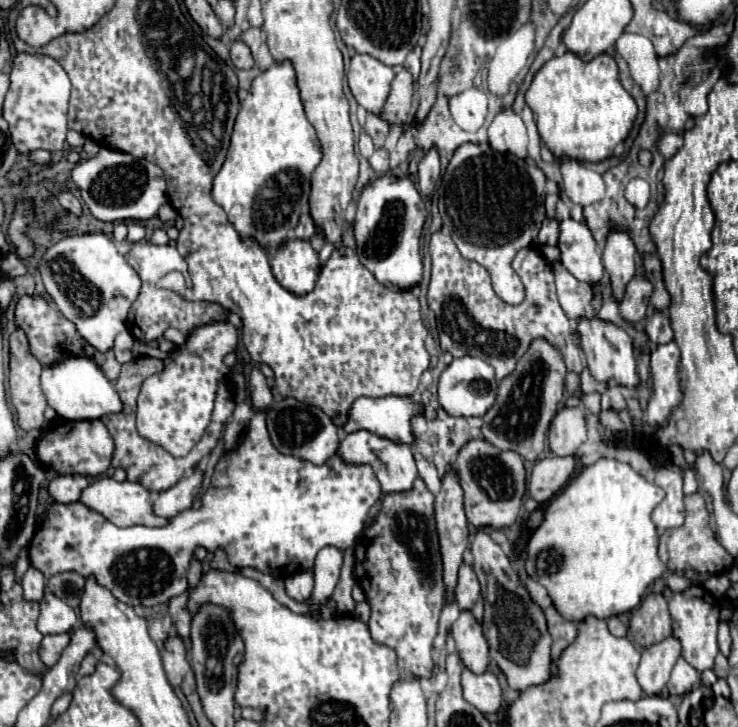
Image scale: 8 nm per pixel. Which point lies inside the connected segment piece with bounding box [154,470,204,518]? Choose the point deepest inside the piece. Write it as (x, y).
(170, 502)

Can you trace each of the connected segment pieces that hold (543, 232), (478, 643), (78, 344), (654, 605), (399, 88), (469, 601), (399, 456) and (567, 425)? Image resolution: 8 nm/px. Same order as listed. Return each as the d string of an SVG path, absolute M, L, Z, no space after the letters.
M546 218L546 220L542 222L542 228L540 228L540 232L538 232L538 238L540 238L540 242L544 242L544 244L556 244L556 242L558 242L558 220Z
M460 612L450 630L460 662L474 674L484 674L488 668L488 644L482 626L474 620L472 612Z
M20 296L18 304L16 304L16 312L14 312L14 322L18 328L22 328L28 336L28 346L32 350L32 356L40 360L42 366L52 366L56 362L62 362L64 358L72 358L72 356L86 356L92 358L100 370L104 370L104 376L108 380L116 380L120 374L120 364L114 358L112 350L106 352L98 352L96 348L92 348L76 330L76 326L66 320L60 310L54 306L54 302L50 302L44 296Z
M648 594L632 612L630 636L638 646L652 646L672 636L672 620L668 602L662 594Z
M398 68L396 78L392 82L390 96L382 110L382 118L390 124L396 122L406 124L408 112L412 108L412 96L414 96L414 78L406 68Z
M466 564L460 566L454 598L460 606L460 610L472 610L476 600L480 598L480 584L478 584L478 578L476 578L472 566L466 566Z
M356 430L352 434L346 434L346 438L340 442L338 456L342 460L350 462L350 464L370 464L374 474L378 476L382 494L410 490L414 478L418 476L416 464L414 464L414 456L412 456L412 450L410 450L408 444L392 442L388 438L372 434L368 430Z
M562 406L554 416L548 432L550 450L556 456L572 456L586 440L586 416L584 406Z

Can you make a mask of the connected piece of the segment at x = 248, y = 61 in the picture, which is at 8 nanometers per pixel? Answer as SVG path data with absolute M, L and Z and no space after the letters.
M240 40L232 42L232 46L230 46L230 58L232 58L232 64L236 68L252 68L254 66L250 48L244 42L240 42Z

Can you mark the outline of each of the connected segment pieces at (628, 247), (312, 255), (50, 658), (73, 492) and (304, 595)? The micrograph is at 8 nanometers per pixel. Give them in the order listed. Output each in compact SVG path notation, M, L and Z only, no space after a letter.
M614 232L608 236L602 262L612 284L612 296L620 304L628 282L636 274L636 248L628 232Z
M290 238L272 252L270 258L276 280L294 294L306 294L314 288L320 260L310 240Z
M48 634L40 644L40 658L50 668L58 662L62 650L68 646L70 634Z
M74 474L74 476L58 476L54 480L50 480L48 484L48 492L52 498L56 498L56 502L60 504L72 504L80 500L82 490L88 486L88 478Z
M300 572L286 580L286 592L296 602L306 602L312 594L312 586L314 586L314 580L312 580L312 574L308 572Z

